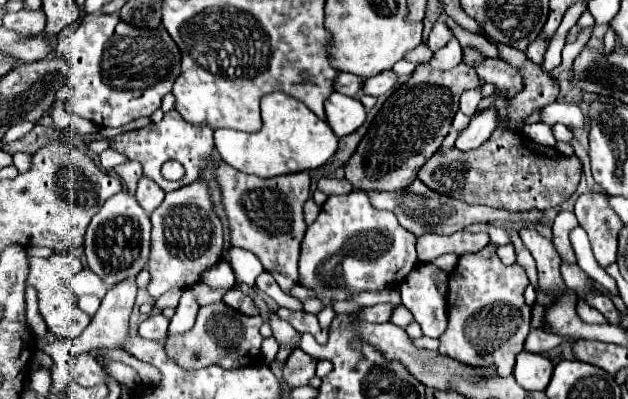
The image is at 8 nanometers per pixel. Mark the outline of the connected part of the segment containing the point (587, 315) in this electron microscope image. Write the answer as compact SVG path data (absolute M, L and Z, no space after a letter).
M579 299L579 303L577 303L577 315L585 321L585 323L597 323L597 325L609 325L609 319L603 315L603 313L599 313L599 311L595 311L593 307L589 307L587 303L583 303L583 299Z

